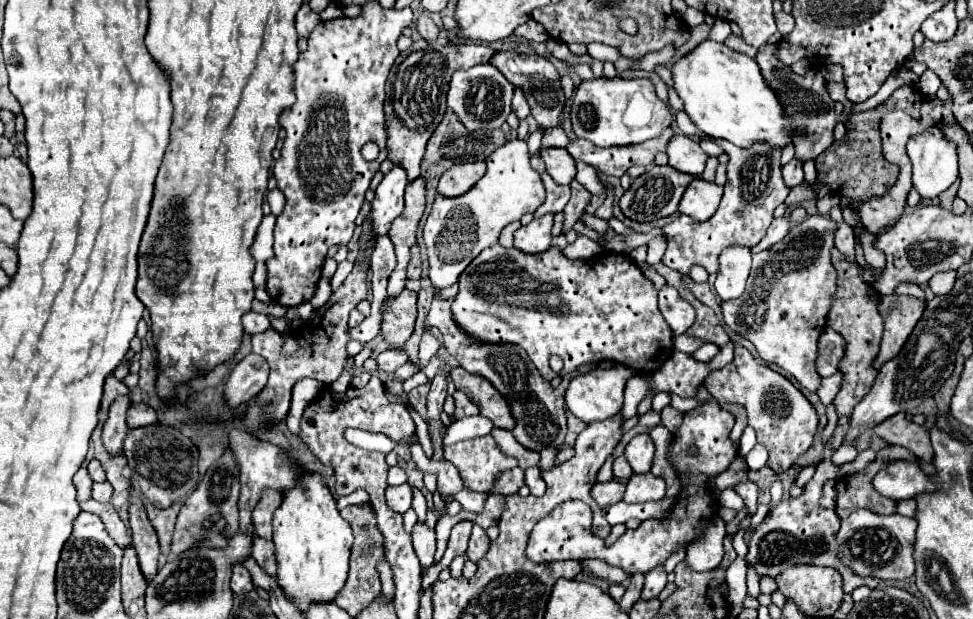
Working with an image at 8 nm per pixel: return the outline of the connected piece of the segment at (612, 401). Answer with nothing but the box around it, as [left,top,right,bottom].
[565,364,635,422]

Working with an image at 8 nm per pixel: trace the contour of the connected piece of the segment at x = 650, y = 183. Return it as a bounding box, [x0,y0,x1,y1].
[619,166,693,222]

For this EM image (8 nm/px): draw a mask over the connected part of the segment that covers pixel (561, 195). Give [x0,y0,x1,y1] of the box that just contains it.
[533,172,571,218]

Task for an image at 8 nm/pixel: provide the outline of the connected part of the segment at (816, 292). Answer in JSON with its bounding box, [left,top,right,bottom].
[721,214,837,392]

